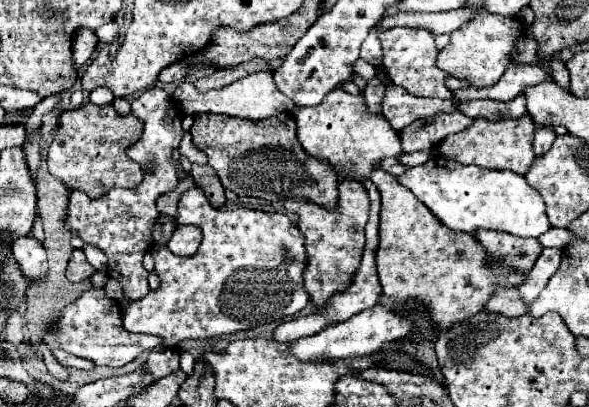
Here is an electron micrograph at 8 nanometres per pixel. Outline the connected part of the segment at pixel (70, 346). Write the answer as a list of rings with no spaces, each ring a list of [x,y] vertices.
[[[89,288],[76,302],[69,304],[61,312],[55,330],[47,332],[47,342],[51,348],[63,348],[75,356],[93,360],[97,366],[110,367],[125,366],[127,362],[139,358],[145,350],[161,346],[161,340],[155,336],[131,334],[125,330],[119,316],[119,304],[109,302],[103,288]]]

